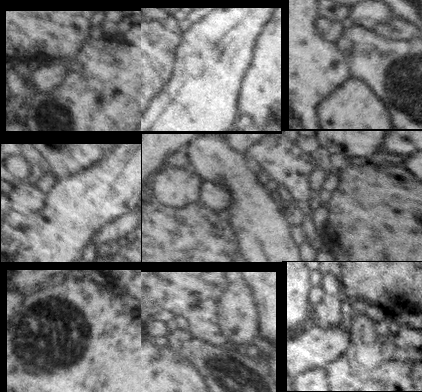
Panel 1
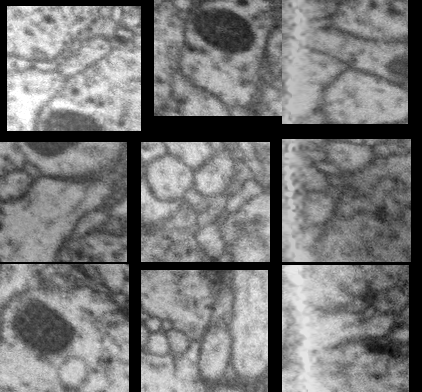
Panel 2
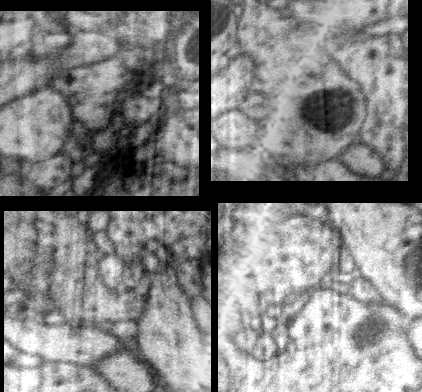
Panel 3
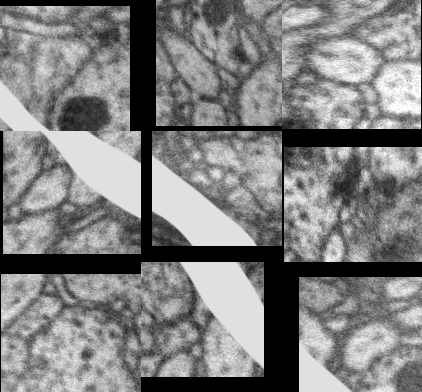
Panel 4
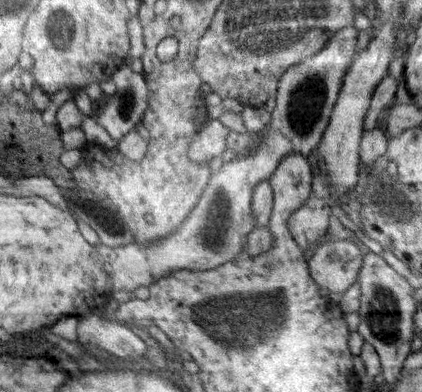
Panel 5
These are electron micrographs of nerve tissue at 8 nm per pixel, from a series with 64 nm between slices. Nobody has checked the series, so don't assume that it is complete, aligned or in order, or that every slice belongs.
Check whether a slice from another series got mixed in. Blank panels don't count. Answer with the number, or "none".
5

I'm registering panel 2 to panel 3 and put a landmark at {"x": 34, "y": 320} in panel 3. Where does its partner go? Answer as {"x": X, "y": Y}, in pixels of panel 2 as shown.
{"x": 375, "y": 304}

